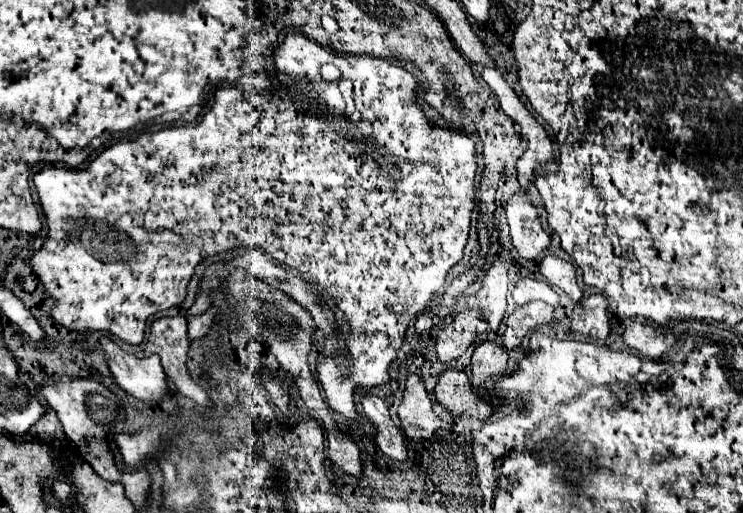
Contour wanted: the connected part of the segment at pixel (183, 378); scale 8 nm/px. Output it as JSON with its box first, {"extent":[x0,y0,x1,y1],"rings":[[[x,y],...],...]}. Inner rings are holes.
{"extent":[143,317,209,405],"rings":[[[163,317],[157,319],[151,325],[147,349],[143,355],[157,353],[161,357],[161,365],[165,369],[165,375],[177,385],[177,389],[191,397],[199,405],[207,405],[209,397],[207,393],[195,385],[187,373],[187,349],[189,349],[189,335],[187,335],[187,319],[177,317]],[[165,319],[165,321],[163,321]]]}

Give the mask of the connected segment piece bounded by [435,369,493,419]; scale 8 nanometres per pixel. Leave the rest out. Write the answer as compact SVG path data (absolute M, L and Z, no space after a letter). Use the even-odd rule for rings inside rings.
M447 369L439 375L439 381L435 385L435 397L445 409L457 415L485 419L493 411L487 403L479 401L469 377L465 375L465 371L459 369Z

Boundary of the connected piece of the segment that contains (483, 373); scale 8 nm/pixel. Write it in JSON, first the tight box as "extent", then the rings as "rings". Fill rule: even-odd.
{"extent":[471,341,507,381],"rings":[[[483,341],[475,347],[475,353],[471,357],[471,373],[475,381],[481,381],[481,377],[499,377],[505,373],[507,367],[507,351],[499,347],[497,343]]]}

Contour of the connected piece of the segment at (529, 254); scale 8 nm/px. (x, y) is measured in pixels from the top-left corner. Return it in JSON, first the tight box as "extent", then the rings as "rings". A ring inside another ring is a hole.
{"extent":[507,191,549,259],"rings":[[[527,191],[515,193],[507,201],[507,219],[511,243],[523,259],[537,259],[549,247],[549,233],[541,225],[539,209],[531,203]]]}

